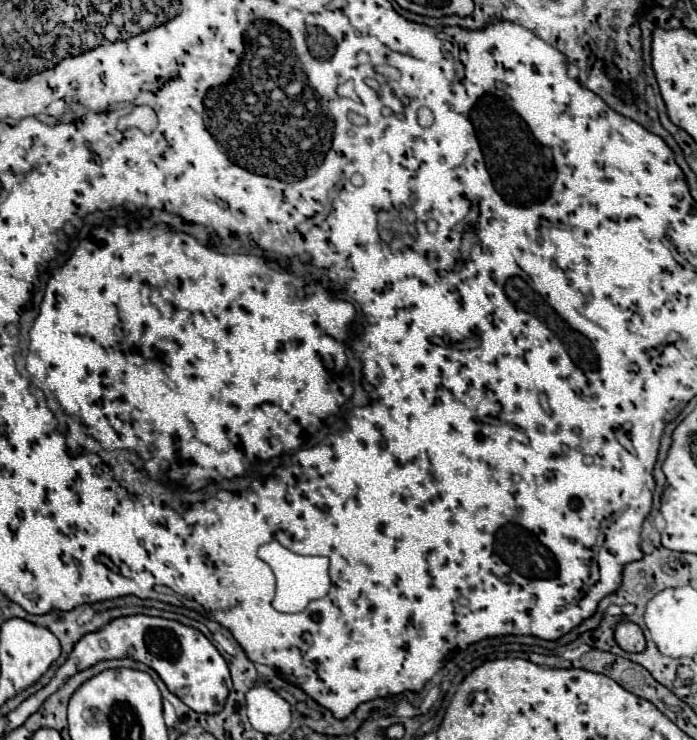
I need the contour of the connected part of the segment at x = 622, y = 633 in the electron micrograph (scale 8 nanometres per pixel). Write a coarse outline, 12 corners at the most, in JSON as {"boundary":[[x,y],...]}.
{"boundary":[[619,623],[615,641],[623,651],[645,651],[643,631],[635,623]]}

